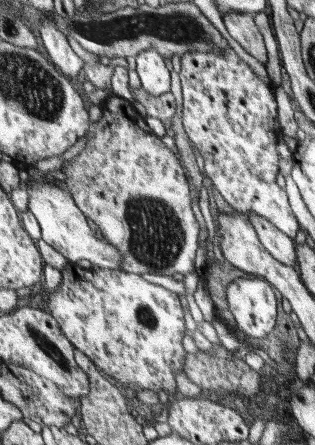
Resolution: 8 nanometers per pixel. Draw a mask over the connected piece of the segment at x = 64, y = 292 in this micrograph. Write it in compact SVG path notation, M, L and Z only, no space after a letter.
M71 263L67 268L61 271L63 273L64 282L58 286L56 292L46 295L45 306L54 318L58 320L62 333L73 343L77 350L81 350L86 356L92 359L95 365L102 370L108 376L118 380L123 386L130 387L132 391L152 391L154 395L160 391L165 391L169 395L170 399L176 399L179 397L178 382L176 382L176 374L185 370L185 359L188 356L188 352L184 351L184 336L186 336L186 316L184 316L184 310L186 304L182 297L166 289L164 286L159 286L148 282L142 275L135 273L128 273L122 269L89 269L84 263Z

